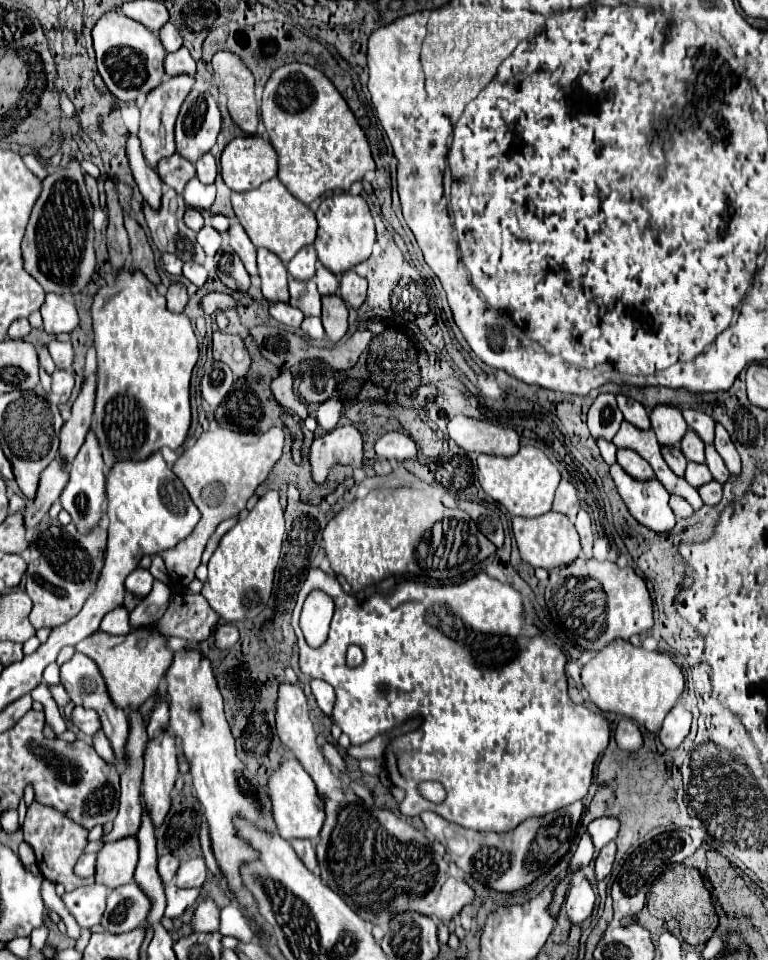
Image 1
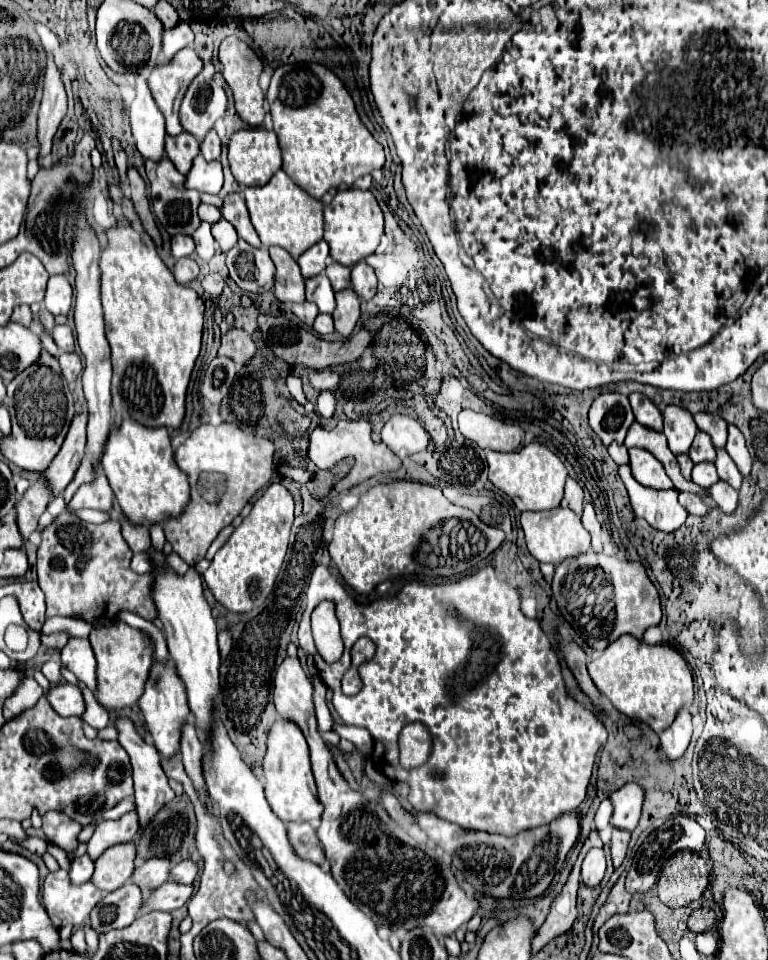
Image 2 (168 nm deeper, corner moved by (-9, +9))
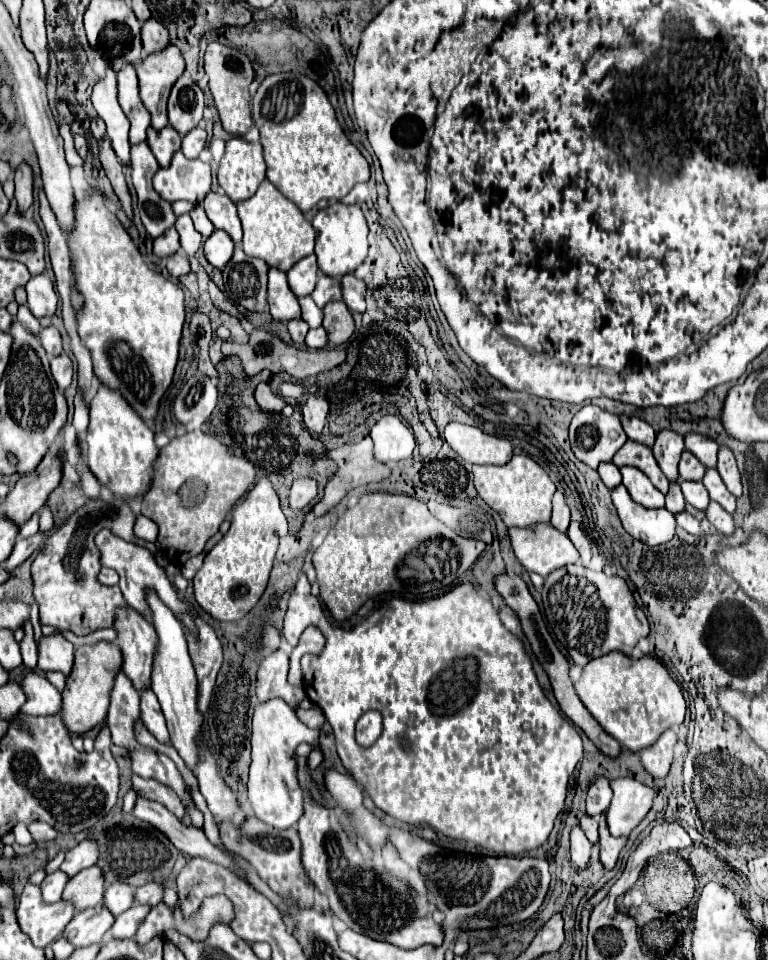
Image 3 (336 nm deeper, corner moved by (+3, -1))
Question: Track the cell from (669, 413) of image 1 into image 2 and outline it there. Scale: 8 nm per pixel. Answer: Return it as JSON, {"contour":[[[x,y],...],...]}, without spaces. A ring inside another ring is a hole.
{"contour":[[[666,406],[666,410],[664,410],[664,434],[668,438],[668,448],[674,454],[688,454],[696,432],[698,430],[696,430],[694,418],[686,408]]]}

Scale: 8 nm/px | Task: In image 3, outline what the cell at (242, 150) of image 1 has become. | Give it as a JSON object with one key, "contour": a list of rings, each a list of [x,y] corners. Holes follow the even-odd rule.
{"contour":[[[244,138],[228,140],[218,168],[218,182],[226,190],[230,200],[240,202],[244,198],[250,198],[264,178],[266,162],[262,144],[252,144]]]}

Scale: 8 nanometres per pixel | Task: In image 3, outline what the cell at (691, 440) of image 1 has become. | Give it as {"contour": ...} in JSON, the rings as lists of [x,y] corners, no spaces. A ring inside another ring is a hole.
{"contour":[[[684,450],[678,472],[680,472],[680,480],[702,480],[706,468],[700,464],[700,460],[696,460],[696,456],[692,456],[692,452]]]}

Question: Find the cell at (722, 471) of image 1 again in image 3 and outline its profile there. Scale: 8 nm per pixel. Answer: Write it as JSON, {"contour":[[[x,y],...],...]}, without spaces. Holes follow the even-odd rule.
{"contour":[[[708,468],[708,470],[706,470],[706,476],[702,478],[702,482],[704,482],[710,498],[716,500],[726,512],[732,514],[734,508],[736,508],[736,498],[728,492],[728,488],[724,486],[724,482],[720,480],[718,470],[716,470],[716,468]]]}

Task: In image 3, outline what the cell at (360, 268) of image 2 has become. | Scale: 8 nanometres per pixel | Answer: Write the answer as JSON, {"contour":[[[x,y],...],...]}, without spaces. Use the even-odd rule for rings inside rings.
{"contour":[[[346,274],[342,278],[342,294],[344,302],[352,312],[364,312],[366,310],[366,284],[358,280],[354,274]]]}

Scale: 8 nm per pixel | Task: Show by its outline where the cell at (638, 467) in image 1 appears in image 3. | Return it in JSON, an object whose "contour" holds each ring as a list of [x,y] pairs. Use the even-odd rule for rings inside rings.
{"contour":[[[620,468],[622,484],[628,488],[634,502],[646,508],[660,508],[664,506],[664,494],[656,492],[652,484],[648,484],[648,476],[644,472],[636,472],[636,468]]]}

